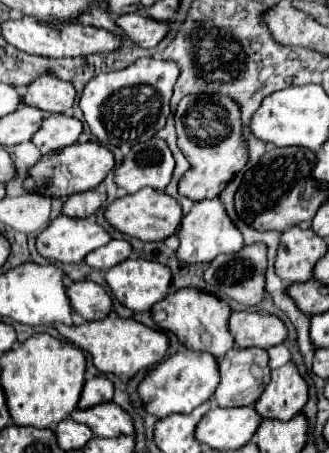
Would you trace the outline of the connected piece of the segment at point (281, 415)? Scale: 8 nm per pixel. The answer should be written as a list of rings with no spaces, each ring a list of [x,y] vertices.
[[[294,362],[272,370],[272,380],[254,404],[262,418],[290,420],[308,402],[308,384]]]

